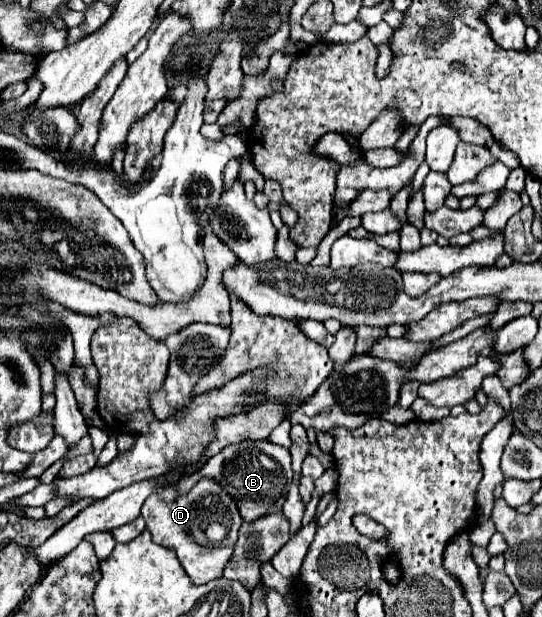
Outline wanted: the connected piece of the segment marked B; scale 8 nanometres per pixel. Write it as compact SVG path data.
M243 441L233 447L229 445L227 449L223 449L215 457L211 457L203 465L203 469L199 469L197 473L187 475L179 483L169 483L169 485L179 487L179 493L187 493L187 489L191 489L203 477L211 477L217 483L221 483L231 493L233 499L237 497L241 517L245 521L255 521L255 519L275 513L283 507L289 485L293 481L291 455L285 447L273 445L269 441Z

